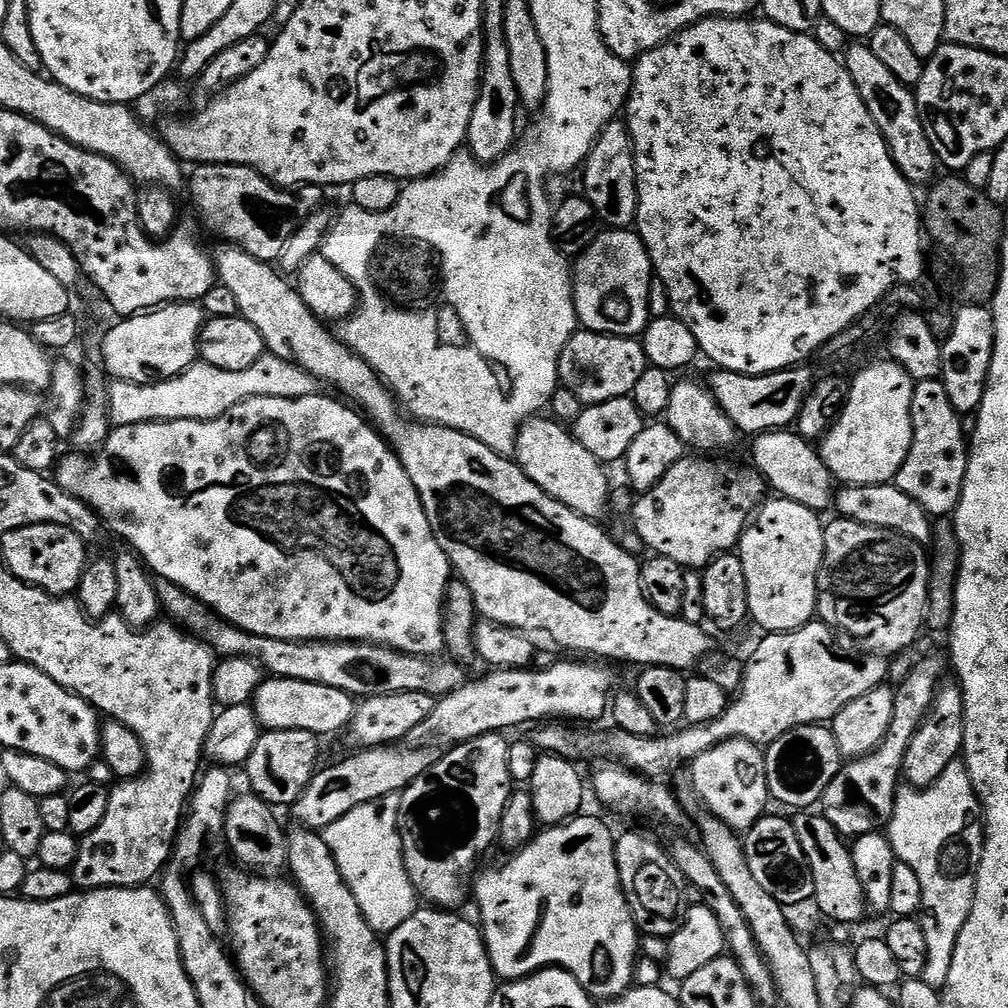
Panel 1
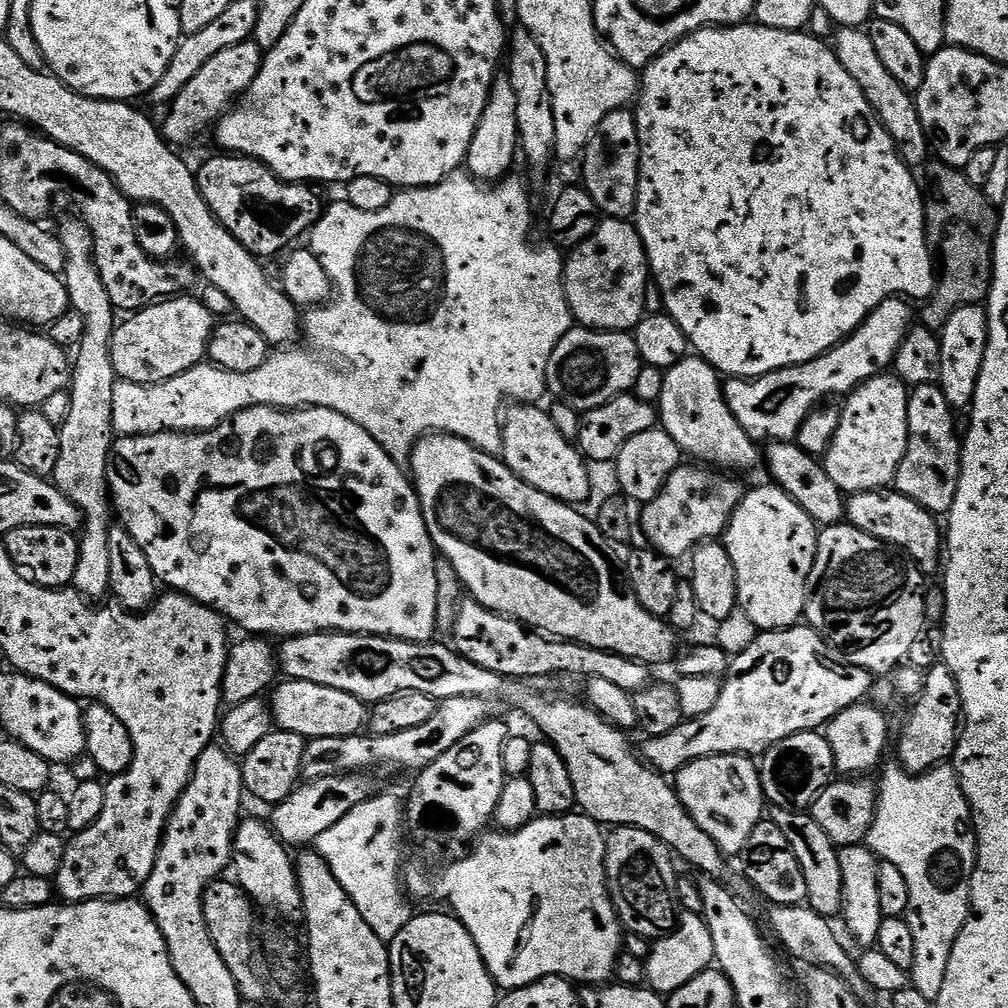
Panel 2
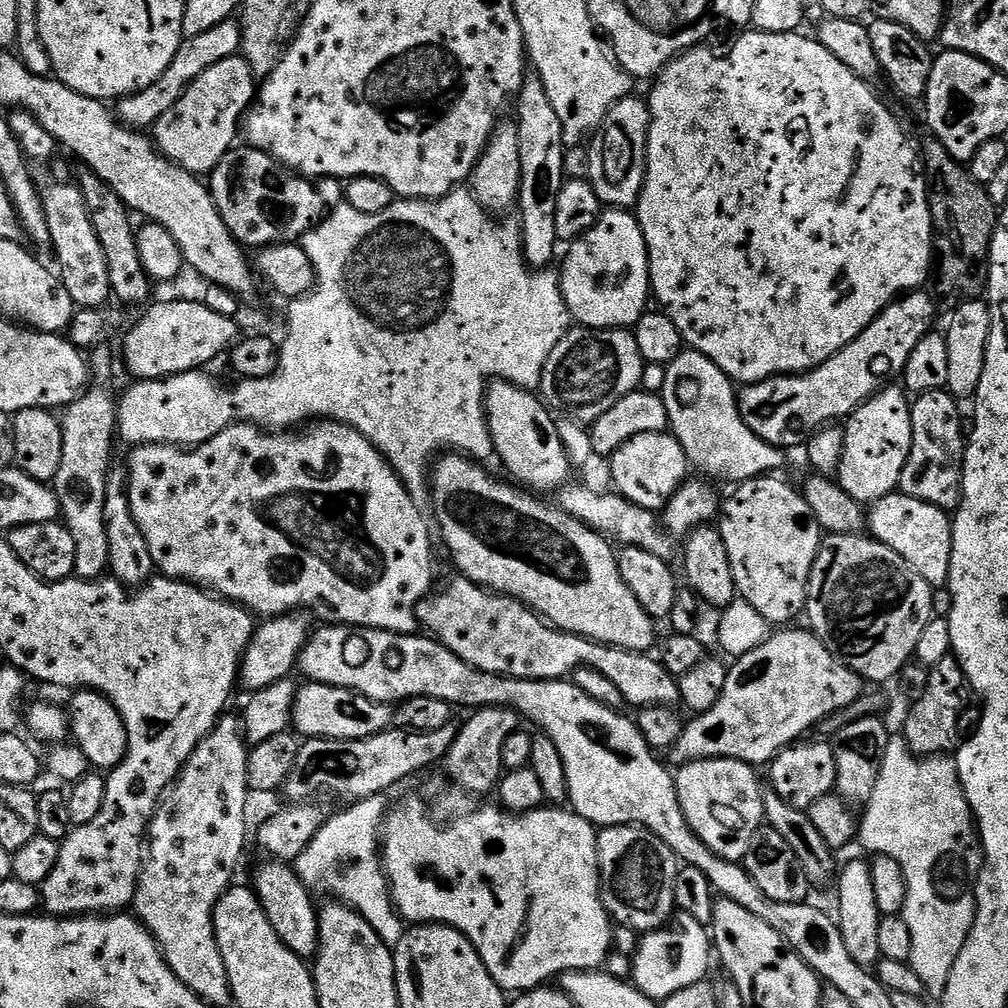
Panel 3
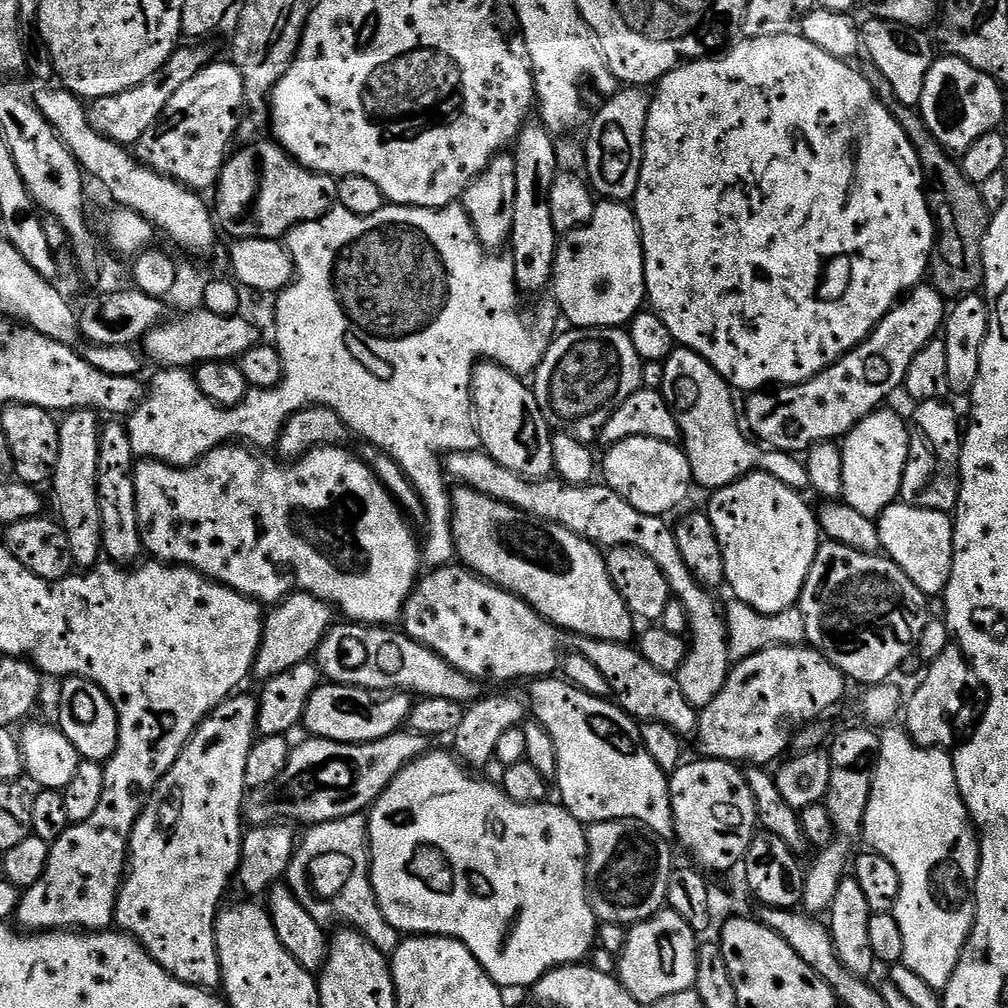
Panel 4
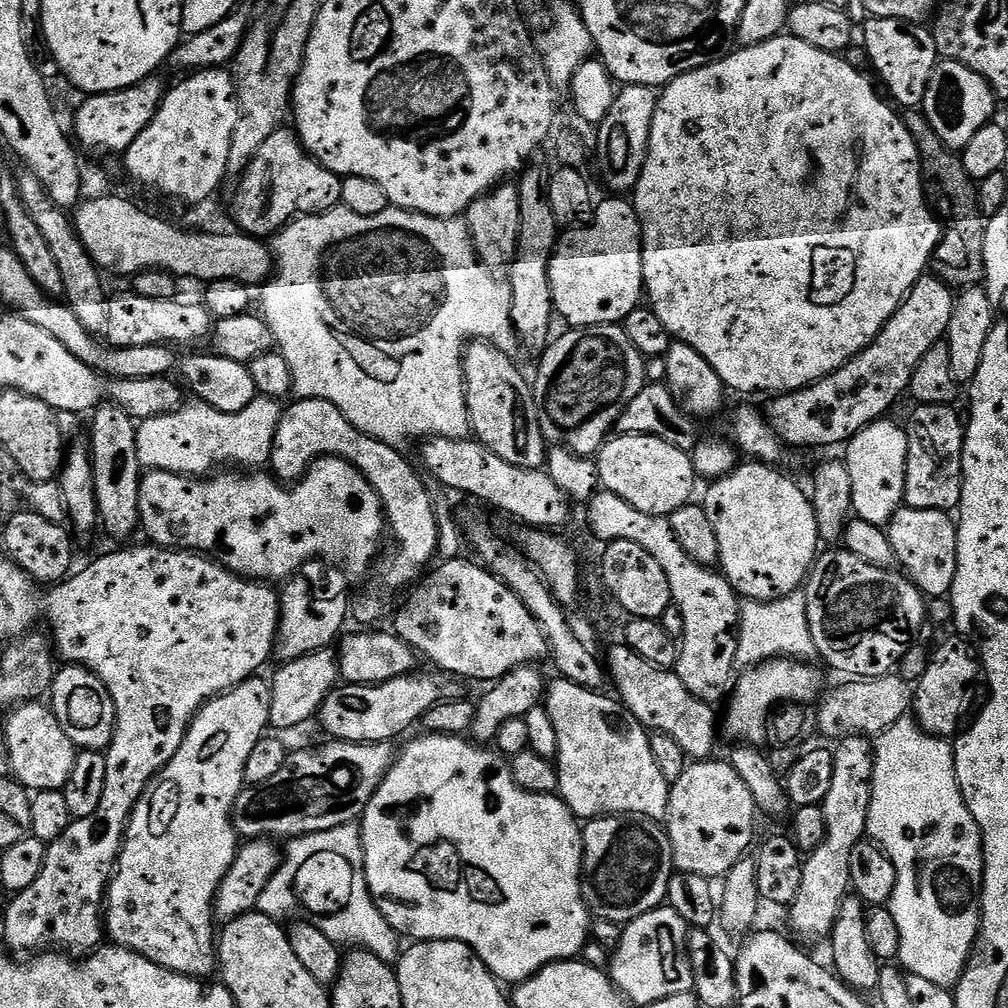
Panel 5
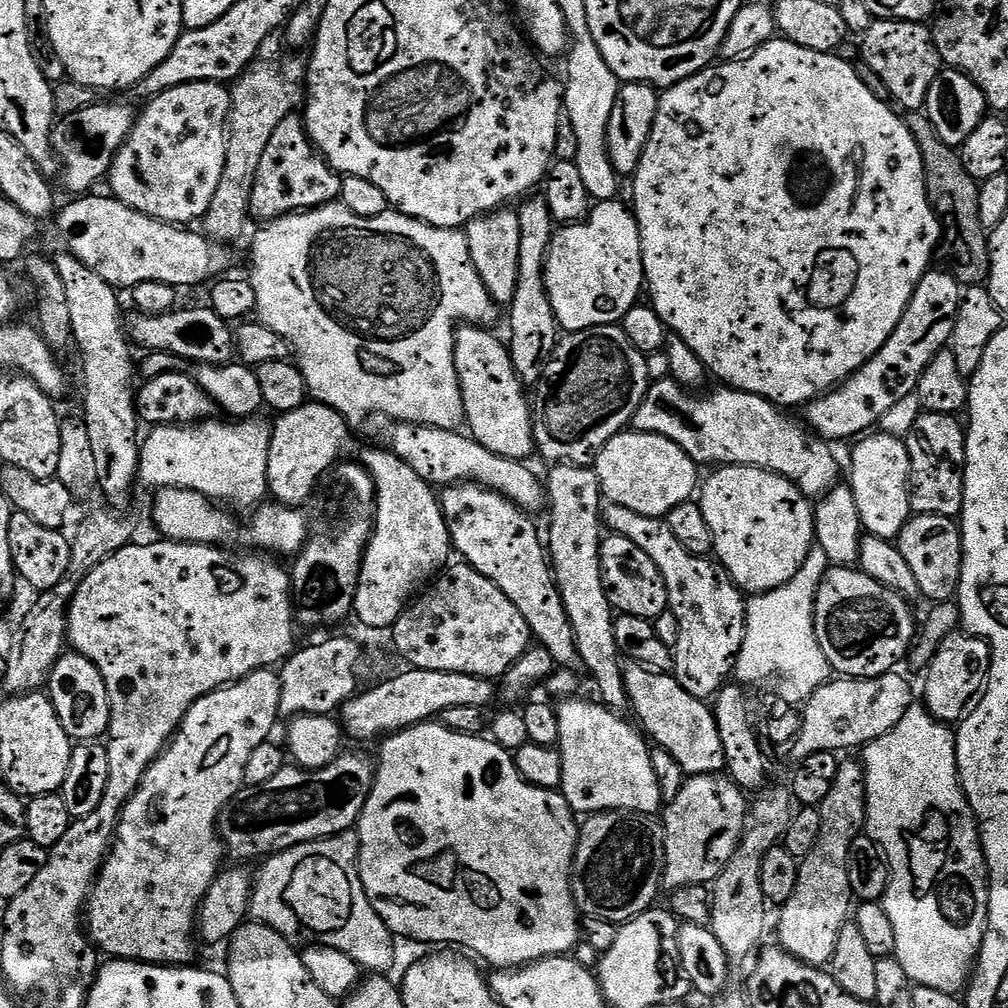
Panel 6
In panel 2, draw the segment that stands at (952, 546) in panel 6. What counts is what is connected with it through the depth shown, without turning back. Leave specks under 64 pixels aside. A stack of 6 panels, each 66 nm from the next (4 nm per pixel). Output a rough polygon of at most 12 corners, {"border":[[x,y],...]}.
{"border":[[898,491],[851,493],[846,520],[907,554],[941,563],[937,517]]}

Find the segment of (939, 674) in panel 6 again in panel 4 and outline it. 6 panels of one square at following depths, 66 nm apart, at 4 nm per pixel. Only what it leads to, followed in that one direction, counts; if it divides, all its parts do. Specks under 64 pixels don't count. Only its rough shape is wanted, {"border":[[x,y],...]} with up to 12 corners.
{"border":[[959,645],[942,649],[902,708],[923,748],[957,743],[972,671]]}

